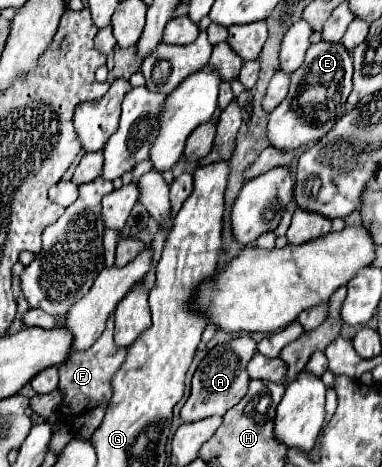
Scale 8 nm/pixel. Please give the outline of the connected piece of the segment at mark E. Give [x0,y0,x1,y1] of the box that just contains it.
[266,41,352,151]

